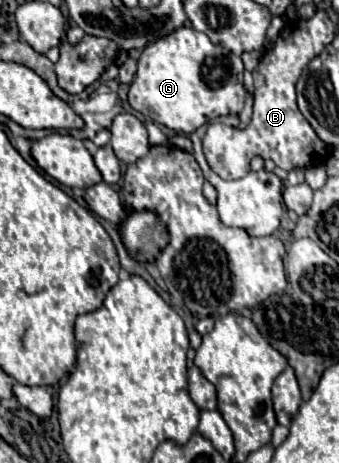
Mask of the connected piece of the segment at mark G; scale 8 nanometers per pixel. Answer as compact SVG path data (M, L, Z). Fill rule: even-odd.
M182 26L142 50L138 58L138 74L128 88L128 104L154 124L162 124L174 132L192 134L212 118L242 112L246 100L242 72L244 66L240 56L234 56L212 44L206 34L190 26ZM220 56L228 58L230 76L222 86L208 86L202 78L202 64L206 58Z

